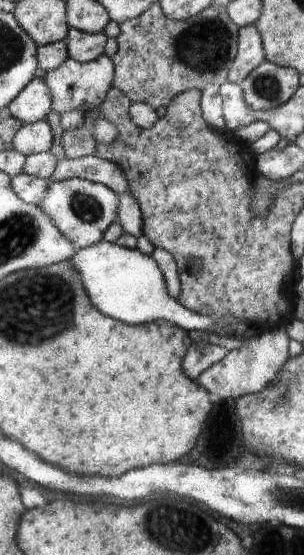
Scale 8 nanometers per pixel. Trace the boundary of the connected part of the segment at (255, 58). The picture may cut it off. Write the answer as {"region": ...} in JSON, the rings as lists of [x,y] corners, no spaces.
{"region":[[[251,26],[240,28],[239,55],[231,67],[227,81],[241,84],[247,75],[255,70],[266,59],[266,52],[263,50],[263,37],[259,29]]]}

